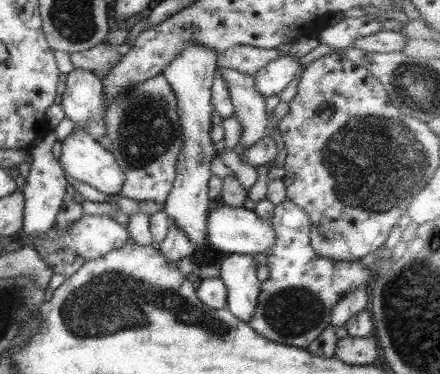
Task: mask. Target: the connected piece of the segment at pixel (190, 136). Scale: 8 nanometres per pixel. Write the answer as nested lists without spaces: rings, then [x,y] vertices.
[[[189,44],[189,47],[185,47],[169,65],[165,66],[163,78],[165,82],[169,84],[171,90],[173,90],[173,96],[175,96],[176,113],[179,119],[181,127],[181,138],[184,142],[181,145],[180,154],[177,155],[177,165],[175,166],[175,178],[172,182],[172,187],[165,197],[164,203],[161,206],[162,211],[168,216],[168,219],[174,224],[178,230],[183,232],[187,237],[188,242],[192,244],[194,250],[199,250],[203,246],[208,245],[206,242],[206,222],[208,210],[210,210],[211,202],[208,198],[208,178],[211,176],[210,163],[215,156],[215,150],[213,149],[213,143],[209,140],[209,129],[211,126],[210,116],[211,105],[211,84],[213,82],[214,73],[217,70],[216,55],[213,51],[205,49],[199,45]]]

